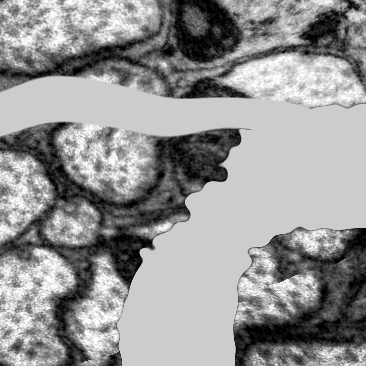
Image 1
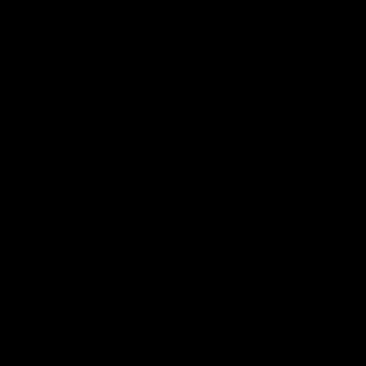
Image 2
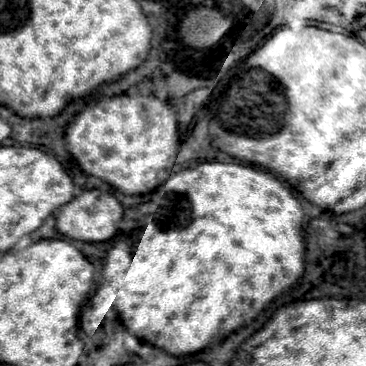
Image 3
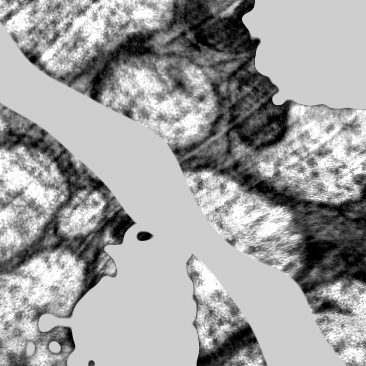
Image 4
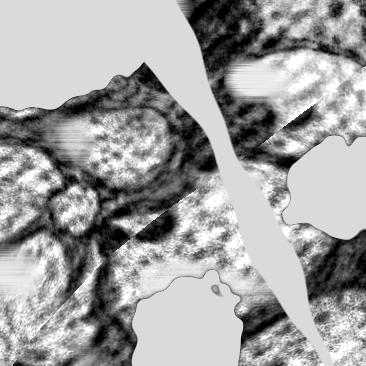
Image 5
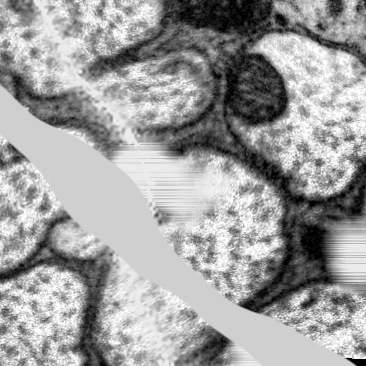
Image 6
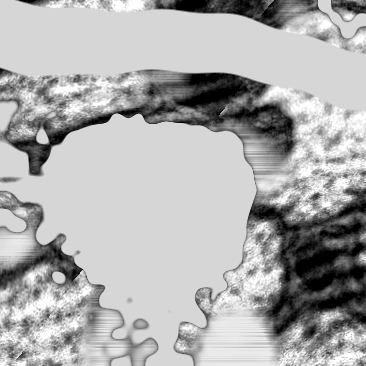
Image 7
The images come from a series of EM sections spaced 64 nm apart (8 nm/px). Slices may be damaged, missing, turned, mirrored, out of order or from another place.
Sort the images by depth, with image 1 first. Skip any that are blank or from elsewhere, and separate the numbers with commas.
1, 3, 4, 5, 6, 7

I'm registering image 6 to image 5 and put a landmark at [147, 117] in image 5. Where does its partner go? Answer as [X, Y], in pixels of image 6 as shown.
[183, 59]

